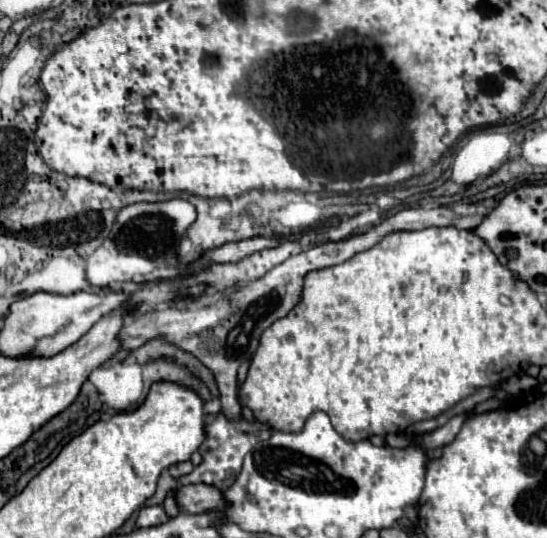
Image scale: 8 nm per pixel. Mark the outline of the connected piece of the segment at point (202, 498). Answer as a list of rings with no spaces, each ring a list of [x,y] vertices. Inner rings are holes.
[[[183,485],[175,489],[175,501],[177,505],[187,511],[187,513],[203,513],[209,509],[223,509],[225,507],[225,499],[223,493],[217,491],[211,485]]]

